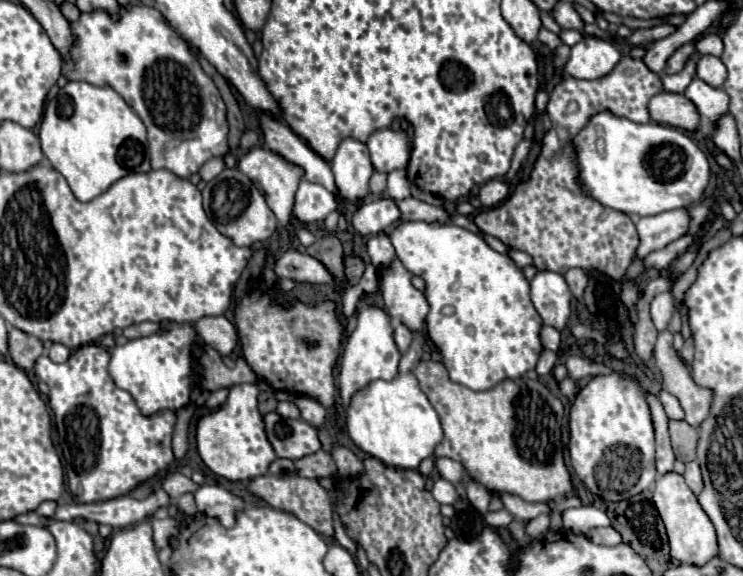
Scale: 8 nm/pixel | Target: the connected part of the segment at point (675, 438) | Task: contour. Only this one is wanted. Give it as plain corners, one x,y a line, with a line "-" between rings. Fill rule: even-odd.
670,423
670,437
674,453
680,461
688,463
696,457
696,443
698,443
698,429
688,423

